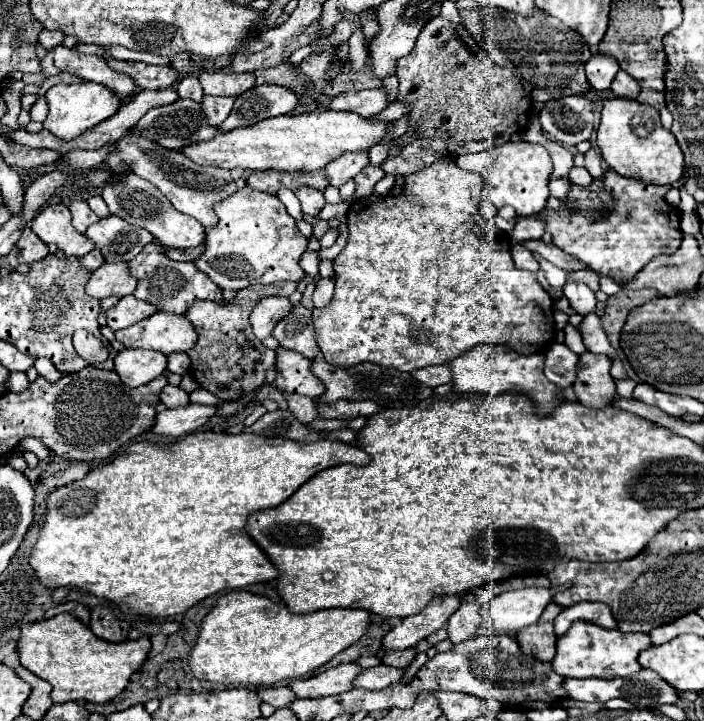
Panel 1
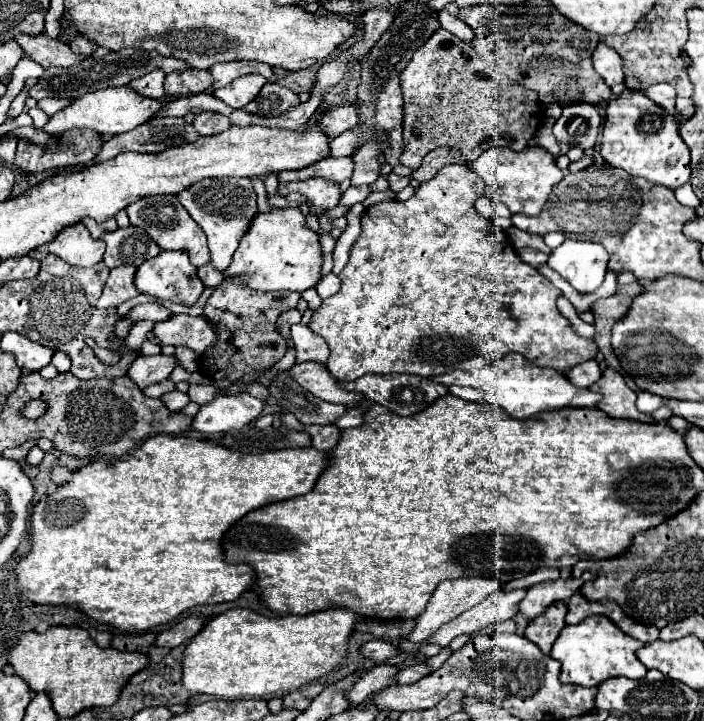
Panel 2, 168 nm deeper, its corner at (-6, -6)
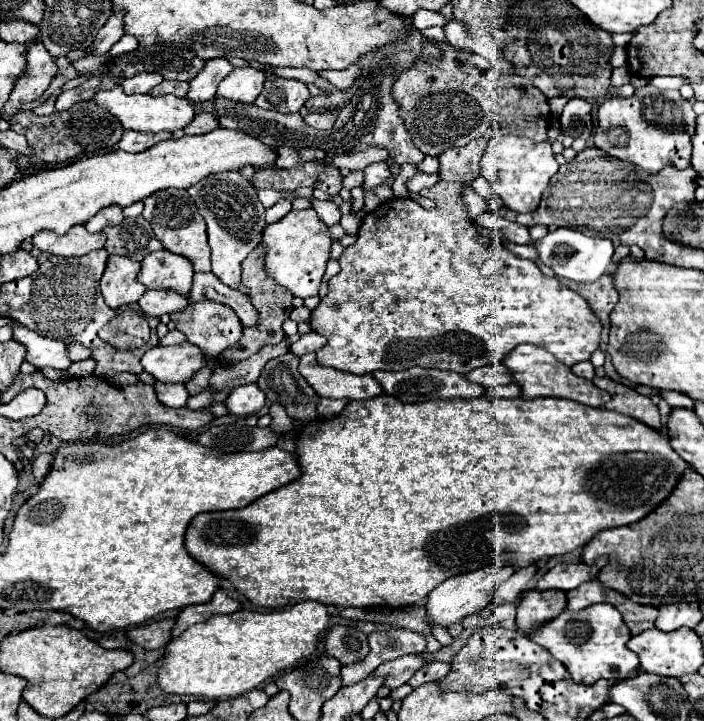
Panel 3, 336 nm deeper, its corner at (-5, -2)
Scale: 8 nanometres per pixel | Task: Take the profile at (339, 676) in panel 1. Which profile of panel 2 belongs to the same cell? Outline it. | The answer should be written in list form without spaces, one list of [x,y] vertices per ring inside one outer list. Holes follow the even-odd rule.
[[[375,665],[371,667],[367,673],[363,673],[359,677],[359,681],[353,685],[353,689],[349,691],[349,701],[353,705],[361,705],[363,701],[367,701],[369,697],[373,697],[377,691],[383,691],[385,687],[391,687],[391,685],[397,685],[393,683],[395,675],[397,675],[399,667],[393,667],[393,665]]]

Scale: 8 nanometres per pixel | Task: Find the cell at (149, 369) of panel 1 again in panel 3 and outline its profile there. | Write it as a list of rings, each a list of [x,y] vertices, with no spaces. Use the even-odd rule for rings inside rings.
[[[192,343],[152,347],[142,357],[142,367],[160,383],[186,383],[208,357]]]

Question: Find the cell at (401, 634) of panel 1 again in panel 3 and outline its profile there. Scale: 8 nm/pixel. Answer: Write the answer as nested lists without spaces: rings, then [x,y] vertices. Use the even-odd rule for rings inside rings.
[[[484,567],[480,571],[472,571],[472,573],[462,573],[462,575],[454,575],[446,581],[442,581],[430,595],[428,595],[428,603],[426,603],[426,617],[430,625],[440,625],[440,627],[448,627],[452,623],[460,623],[464,617],[480,611],[482,607],[488,605],[492,591],[496,589],[496,585],[500,585],[502,581],[506,581],[510,575],[514,573],[512,567]]]

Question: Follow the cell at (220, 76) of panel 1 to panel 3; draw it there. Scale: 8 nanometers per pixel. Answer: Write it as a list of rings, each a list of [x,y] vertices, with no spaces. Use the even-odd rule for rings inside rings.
[[[236,67],[220,81],[216,95],[236,103],[254,103],[262,91],[264,77],[264,71],[258,71],[254,67]]]

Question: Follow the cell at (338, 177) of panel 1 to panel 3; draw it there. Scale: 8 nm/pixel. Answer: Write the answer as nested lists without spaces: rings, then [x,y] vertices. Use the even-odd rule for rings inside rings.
[[[372,163],[370,167],[366,167],[364,171],[364,189],[370,191],[374,187],[378,187],[382,181],[386,181],[390,177],[390,169],[386,163]]]

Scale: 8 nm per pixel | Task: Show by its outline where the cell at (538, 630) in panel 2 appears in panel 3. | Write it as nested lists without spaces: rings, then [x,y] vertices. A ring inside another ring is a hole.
[[[528,591],[516,615],[516,625],[522,633],[530,635],[538,627],[546,625],[554,617],[558,617],[566,607],[566,593],[564,591]]]

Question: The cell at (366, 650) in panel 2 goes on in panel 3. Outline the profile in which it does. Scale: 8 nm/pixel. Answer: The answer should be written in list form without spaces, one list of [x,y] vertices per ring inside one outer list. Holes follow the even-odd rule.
[[[344,625],[334,627],[324,637],[324,643],[326,643],[326,653],[338,659],[342,665],[362,661],[370,653],[368,637],[354,627],[344,627]]]

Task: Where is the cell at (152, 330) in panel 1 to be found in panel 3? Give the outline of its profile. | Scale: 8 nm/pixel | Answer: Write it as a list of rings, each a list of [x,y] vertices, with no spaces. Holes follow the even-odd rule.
[[[202,301],[202,303],[190,303],[184,311],[172,313],[170,319],[176,323],[176,329],[182,331],[192,345],[198,345],[208,357],[220,355],[226,347],[234,345],[242,335],[242,323],[232,307],[214,303],[214,301]]]

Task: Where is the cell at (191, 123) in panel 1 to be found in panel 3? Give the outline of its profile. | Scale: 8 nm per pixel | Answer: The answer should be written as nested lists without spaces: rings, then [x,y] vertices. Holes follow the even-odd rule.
[[[124,131],[122,139],[118,141],[118,149],[128,151],[128,153],[140,153],[150,149],[152,145],[172,139],[172,133],[164,131],[164,133],[140,133],[140,131]]]

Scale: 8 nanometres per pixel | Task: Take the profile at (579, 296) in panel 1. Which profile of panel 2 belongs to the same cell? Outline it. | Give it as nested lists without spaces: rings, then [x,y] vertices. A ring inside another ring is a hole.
[[[565,239],[551,251],[547,265],[567,279],[577,291],[591,293],[603,283],[607,261],[609,253],[599,243]]]

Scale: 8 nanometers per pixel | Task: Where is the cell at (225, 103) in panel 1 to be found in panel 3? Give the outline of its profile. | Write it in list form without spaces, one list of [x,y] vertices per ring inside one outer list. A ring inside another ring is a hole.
[[[202,111],[202,113],[196,113],[196,115],[194,115],[192,123],[190,123],[184,131],[186,131],[186,135],[202,135],[202,133],[214,131],[214,129],[218,129],[218,127],[220,127],[218,117],[216,117],[214,113]]]

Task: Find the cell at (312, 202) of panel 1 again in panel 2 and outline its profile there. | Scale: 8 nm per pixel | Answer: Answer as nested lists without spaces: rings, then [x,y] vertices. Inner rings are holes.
[[[305,179],[305,181],[293,181],[293,183],[283,183],[277,187],[279,193],[291,193],[291,191],[299,191],[303,195],[307,195],[307,201],[313,203],[315,207],[323,207],[323,209],[333,209],[339,205],[341,199],[341,189],[337,183],[329,183],[327,179]]]

